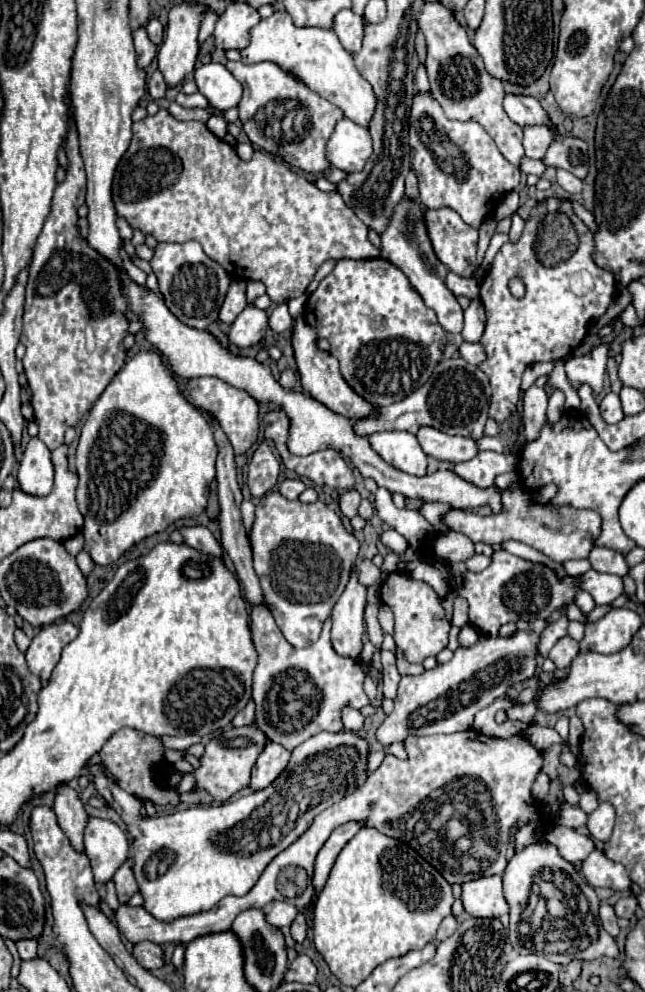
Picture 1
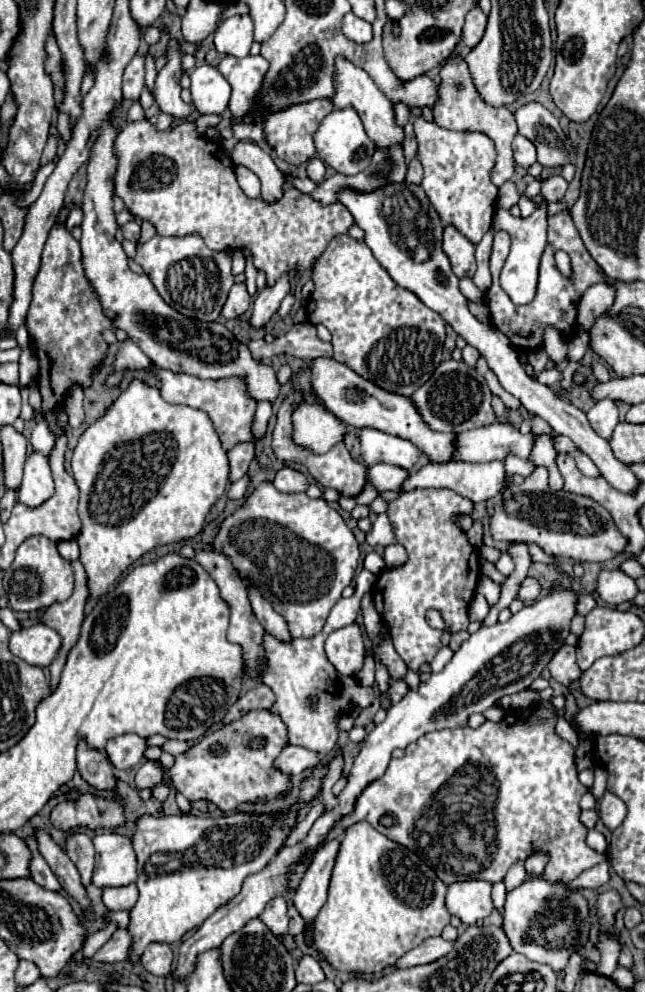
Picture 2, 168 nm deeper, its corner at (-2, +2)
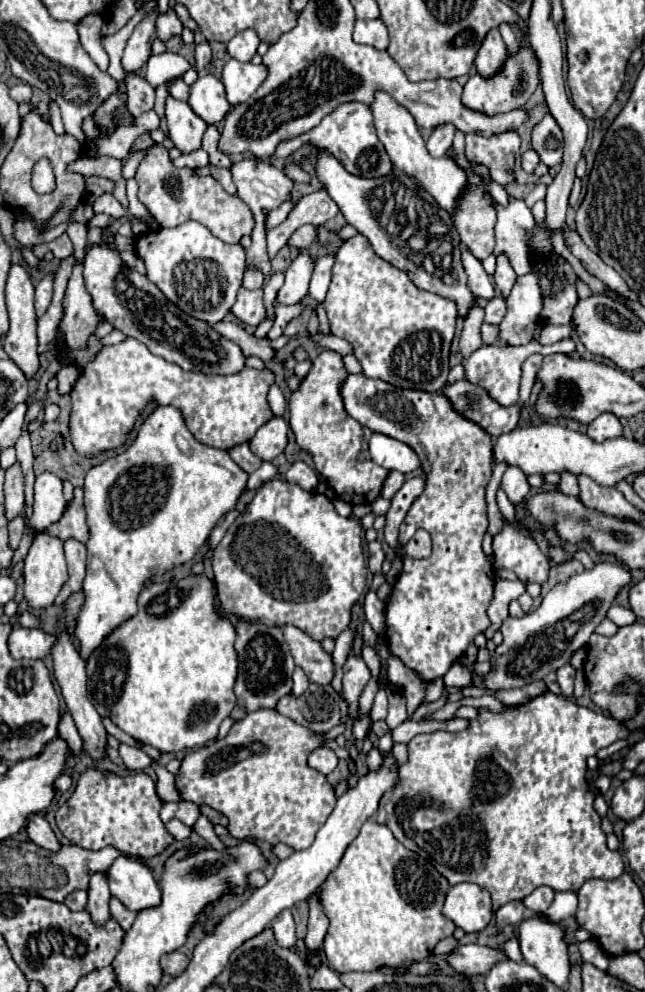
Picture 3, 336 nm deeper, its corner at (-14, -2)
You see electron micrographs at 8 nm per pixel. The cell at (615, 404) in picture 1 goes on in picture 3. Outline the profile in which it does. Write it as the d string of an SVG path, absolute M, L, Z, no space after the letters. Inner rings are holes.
M602 413L600 417L596 417L588 425L586 435L594 441L606 441L606 439L612 439L612 437L622 437L624 427L622 427L620 419L614 413Z

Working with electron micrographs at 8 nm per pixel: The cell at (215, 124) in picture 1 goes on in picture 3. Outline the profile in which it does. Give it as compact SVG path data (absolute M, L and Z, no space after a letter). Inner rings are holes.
M344 103L344 105L340 105L336 111L326 115L320 121L320 125L316 125L308 133L300 135L300 137L292 137L292 141L280 141L280 145L276 147L274 157L286 159L294 151L298 151L302 145L320 147L326 153L332 153L332 157L336 157L348 173L358 175L358 177L384 177L392 171L392 163L390 163L390 159L384 151L384 145L380 143L380 139L376 135L372 111L364 103Z

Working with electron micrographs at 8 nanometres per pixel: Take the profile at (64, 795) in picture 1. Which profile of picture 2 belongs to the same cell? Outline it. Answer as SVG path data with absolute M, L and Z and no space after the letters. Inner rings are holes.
M74 831L68 835L68 857L76 865L82 877L82 885L88 887L92 883L92 871L94 871L94 845L88 835L82 835L80 831Z

